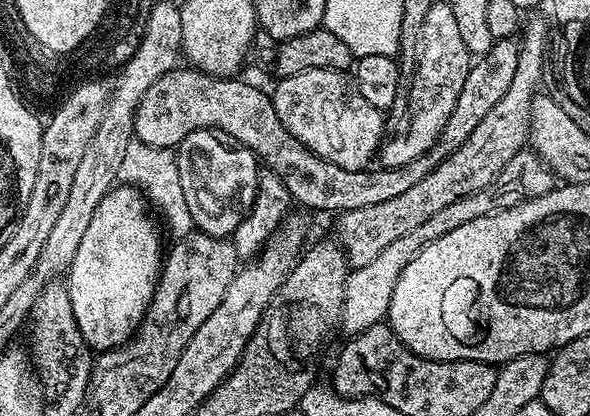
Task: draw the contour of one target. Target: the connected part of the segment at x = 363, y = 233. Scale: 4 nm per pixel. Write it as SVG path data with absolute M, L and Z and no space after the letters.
M532 16L528 20L527 17L523 21L522 35L518 40L518 66L510 90L471 131L470 138L410 190L403 191L386 202L375 203L374 206L339 213L337 220L340 221L336 224L335 235L352 268L361 268L366 266L366 262L374 262L374 258L378 258L378 254L382 254L382 250L386 250L390 242L402 238L402 234L410 234L414 226L422 226L426 218L438 214L438 210L450 206L450 202L458 202L458 198L466 198L466 194L474 194L482 190L482 186L490 186L502 166L506 166L506 162L510 162L514 154L525 151L532 130L532 102L536 99L544 78L549 39L547 18Z

